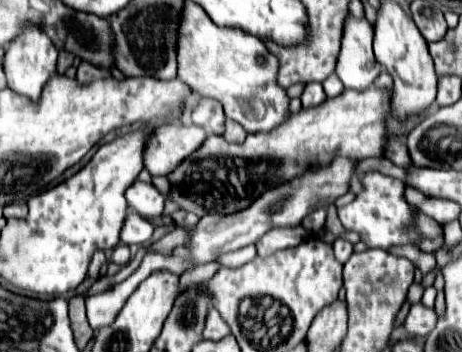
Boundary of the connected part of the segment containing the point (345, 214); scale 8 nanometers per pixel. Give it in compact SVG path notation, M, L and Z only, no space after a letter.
M367 171L361 177L361 193L355 199L337 209L337 215L347 231L359 233L361 241L367 249L391 249L397 245L419 245L421 239L437 239L443 237L443 225L435 219L427 217L421 211L413 211L411 205L405 201L405 185L399 179L387 177L379 171Z

